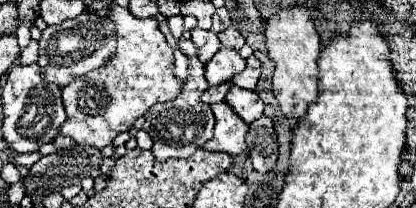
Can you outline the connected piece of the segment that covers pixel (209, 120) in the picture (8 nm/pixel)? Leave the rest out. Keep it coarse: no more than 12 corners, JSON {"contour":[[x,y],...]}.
{"contour":[[203,63],[175,101],[145,113],[157,161],[193,155],[213,137],[215,117],[201,103]]}

